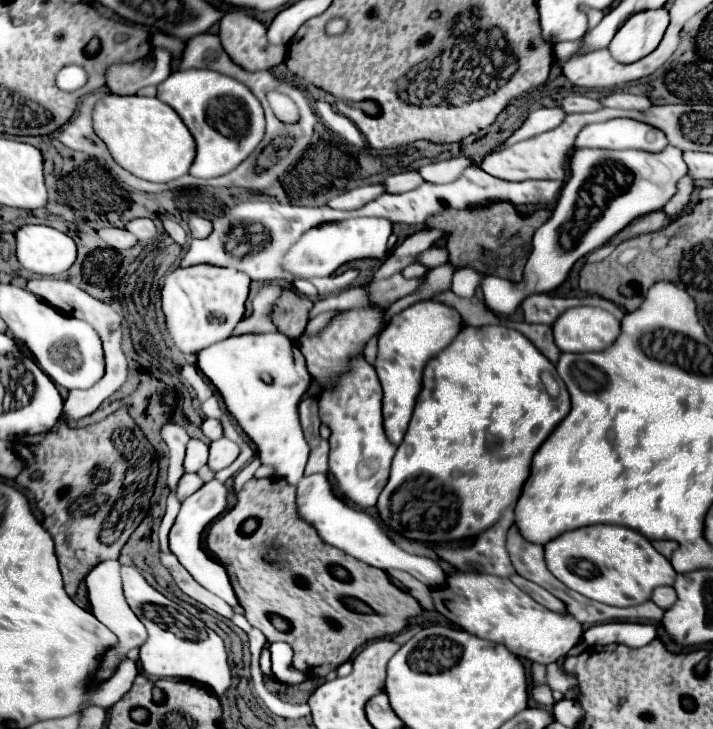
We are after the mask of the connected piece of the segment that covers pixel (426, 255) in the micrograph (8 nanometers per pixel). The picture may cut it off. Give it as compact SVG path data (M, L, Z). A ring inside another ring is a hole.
M433 246L419 256L419 263L428 269L443 265L448 261L449 253L446 247Z

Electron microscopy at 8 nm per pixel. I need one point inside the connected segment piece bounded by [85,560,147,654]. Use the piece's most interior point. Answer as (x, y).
(107, 601)

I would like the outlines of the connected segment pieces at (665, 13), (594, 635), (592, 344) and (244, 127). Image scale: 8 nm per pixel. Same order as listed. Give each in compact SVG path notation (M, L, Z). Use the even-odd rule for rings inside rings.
M643 10L631 16L613 36L609 52L617 62L631 64L657 48L669 24L669 10Z
M607 622L587 628L583 641L587 646L607 646L607 644L625 644L629 648L641 648L657 636L653 624L639 622Z
M593 306L569 308L553 324L553 338L561 352L599 352L617 336L619 320Z
M207 68L177 70L157 86L157 98L175 108L195 138L197 154L189 168L189 174L195 178L217 178L231 172L257 148L265 134L265 118L259 100L245 84L221 72ZM227 110L233 110L233 128L229 128L231 124L223 124Z

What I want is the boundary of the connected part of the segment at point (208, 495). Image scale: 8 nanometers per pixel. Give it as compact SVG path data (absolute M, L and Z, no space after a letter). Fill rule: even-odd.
M211 480L207 482L205 486L201 486L191 498L187 498L183 504L181 504L181 510L175 518L175 524L169 532L169 548L171 552L177 556L177 560L183 564L183 568L203 586L207 588L209 592L217 594L219 598L223 598L235 612L243 614L243 608L239 606L237 598L235 598L235 592L231 588L231 582L229 582L229 576L225 572L225 568L221 564L217 564L213 558L209 558L203 548L201 548L201 534L203 530L227 508L227 488L225 484L217 482L217 480Z

